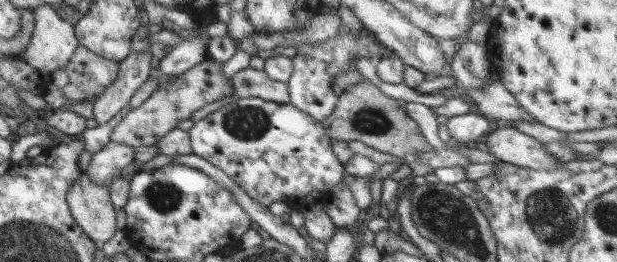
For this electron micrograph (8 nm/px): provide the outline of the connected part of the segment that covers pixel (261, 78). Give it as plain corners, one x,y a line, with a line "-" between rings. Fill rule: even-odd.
247,67
230,78
233,95
239,98
261,98
270,102
288,102
288,89
285,83
271,80
264,71

